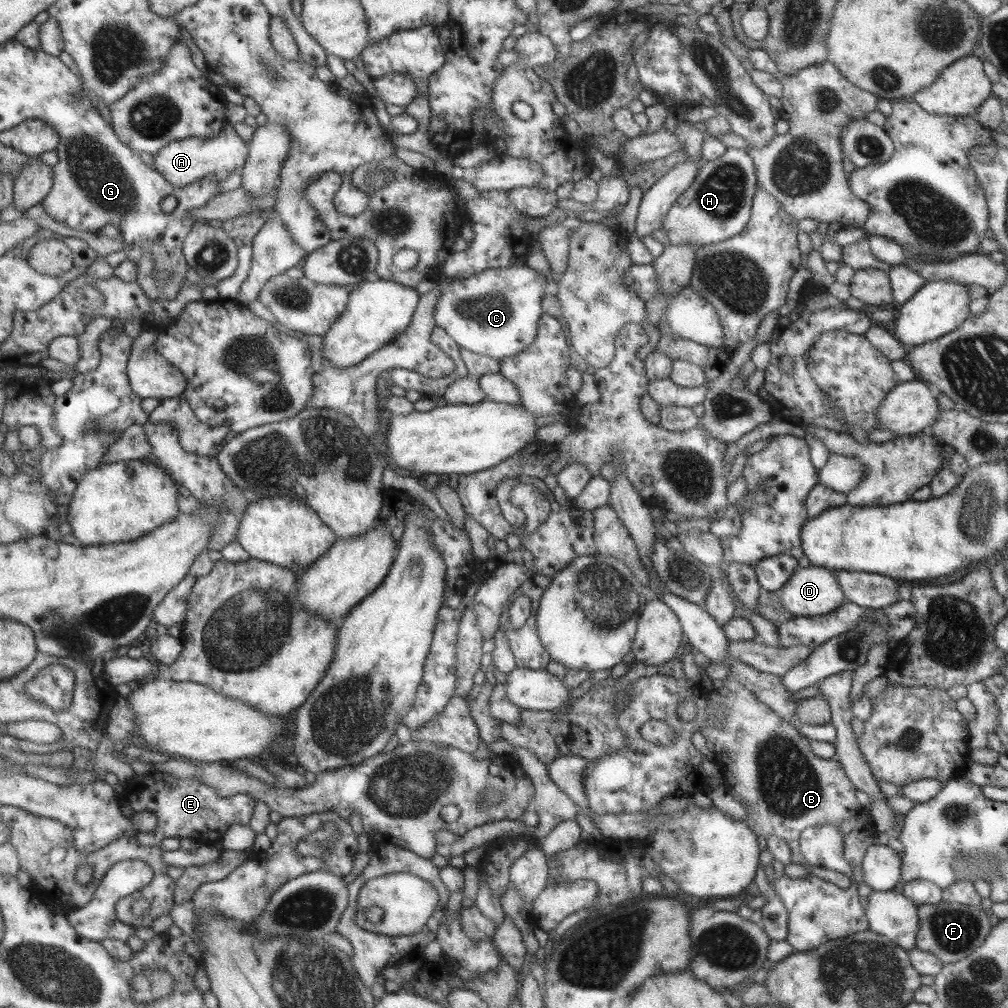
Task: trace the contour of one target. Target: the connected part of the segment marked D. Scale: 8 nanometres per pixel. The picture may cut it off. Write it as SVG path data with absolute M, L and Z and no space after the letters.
M812 565L796 568L785 587L779 590L779 599L782 606L795 616L820 616L838 609L848 598L837 584L834 570Z

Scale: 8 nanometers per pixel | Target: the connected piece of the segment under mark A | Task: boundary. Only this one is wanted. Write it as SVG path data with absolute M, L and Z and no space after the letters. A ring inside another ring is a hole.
M228 122L216 138L190 137L166 144L153 155L154 170L162 173L164 178L174 186L188 186L206 174L215 175L217 172L236 172L241 170L248 158L248 142L238 136L233 123Z

